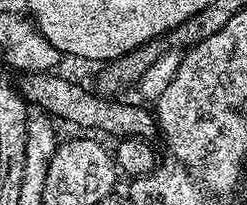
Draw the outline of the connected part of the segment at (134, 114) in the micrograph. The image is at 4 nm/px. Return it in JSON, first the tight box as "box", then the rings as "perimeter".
{"box":[17,71,160,141],"perimeter":[[[51,71],[23,73],[17,79],[18,90],[29,105],[40,107],[43,113],[51,117],[76,124],[80,128],[92,128],[106,132],[117,139],[138,137],[144,141],[155,141],[160,129],[157,115],[142,106],[120,102],[122,100],[101,96]]]}

